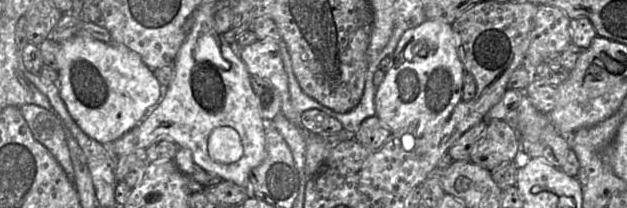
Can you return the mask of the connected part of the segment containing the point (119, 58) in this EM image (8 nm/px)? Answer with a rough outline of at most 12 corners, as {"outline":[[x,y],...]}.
{"outline":[[78,35],[59,44],[60,96],[101,144],[164,98],[126,45]]}

